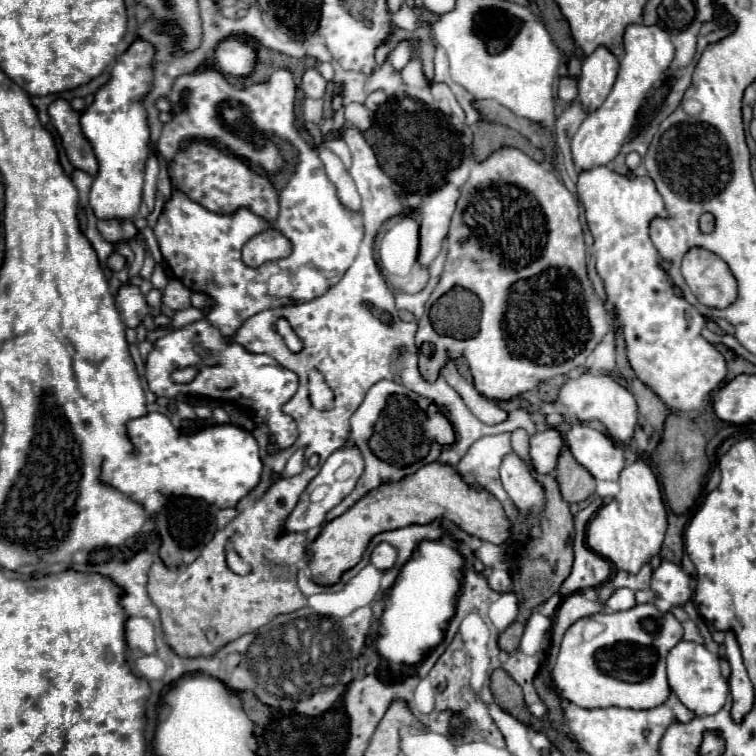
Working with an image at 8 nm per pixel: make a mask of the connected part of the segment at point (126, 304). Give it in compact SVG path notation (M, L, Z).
M129 283L119 287L115 303L117 303L123 323L127 327L137 327L143 321L143 317L149 313L149 307L147 307L147 301L145 301L141 289L135 285L129 285Z

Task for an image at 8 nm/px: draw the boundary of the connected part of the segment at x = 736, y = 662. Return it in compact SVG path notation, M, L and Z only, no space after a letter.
M731 629L725 633L725 655L727 655L727 661L731 665L731 677L729 677L729 689L731 689L731 695L733 695L731 715L733 715L735 721L741 721L741 717L753 705L755 689L753 689L751 679L747 675L737 637L735 637L735 633Z

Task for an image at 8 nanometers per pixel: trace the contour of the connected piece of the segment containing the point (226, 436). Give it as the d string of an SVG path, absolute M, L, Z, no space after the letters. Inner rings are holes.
M148 413L145 417L129 421L129 437L137 449L137 453L125 453L121 459L105 459L101 479L115 489L127 493L133 501L141 503L145 511L159 513L163 509L163 497L167 493L171 495L189 495L189 497L199 497L205 499L207 503L213 503L217 507L235 507L237 501L247 495L259 481L259 473L263 469L261 459L259 459L259 447L257 441L243 429L235 425L211 425L199 433L185 435L181 429L173 427L170 419L161 413Z

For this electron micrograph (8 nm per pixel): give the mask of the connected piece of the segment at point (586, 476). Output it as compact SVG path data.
M563 447L561 455L559 455L555 477L561 487L563 499L567 503L585 501L587 497L591 497L595 493L595 479L591 477L591 473L587 469L583 469L583 465L579 465L575 461L575 457L571 455L571 451L567 447Z

